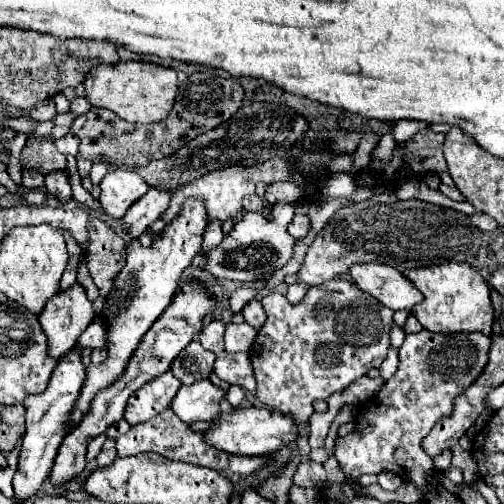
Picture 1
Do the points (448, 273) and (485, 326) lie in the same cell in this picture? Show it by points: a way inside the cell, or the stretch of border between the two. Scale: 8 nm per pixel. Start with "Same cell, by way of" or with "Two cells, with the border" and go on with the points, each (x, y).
Same cell, by way of (469, 300)

